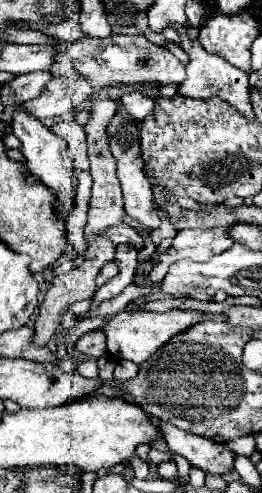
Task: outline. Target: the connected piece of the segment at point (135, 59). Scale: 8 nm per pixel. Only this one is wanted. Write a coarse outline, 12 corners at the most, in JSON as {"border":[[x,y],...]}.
{"border":[[144,35],[68,47],[92,85],[180,85],[186,65]]}

